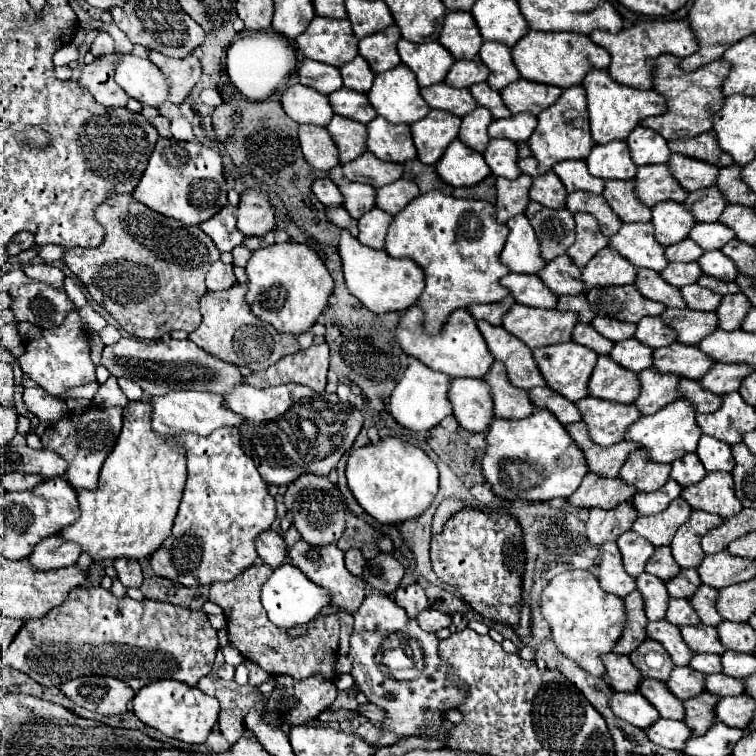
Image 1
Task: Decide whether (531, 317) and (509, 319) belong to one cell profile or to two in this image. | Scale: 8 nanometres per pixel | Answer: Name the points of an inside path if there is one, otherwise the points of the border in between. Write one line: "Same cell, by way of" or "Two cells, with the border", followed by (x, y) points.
Same cell, by way of (512, 326)

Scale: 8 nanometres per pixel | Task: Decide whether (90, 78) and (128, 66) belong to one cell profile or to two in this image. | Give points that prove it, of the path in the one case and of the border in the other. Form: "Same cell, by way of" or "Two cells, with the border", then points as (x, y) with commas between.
Two cells, with the border (119, 58), (117, 61), (117, 70), (115, 71), (115, 79), (116, 82), (124, 89), (124, 92), (128, 94), (129, 98)

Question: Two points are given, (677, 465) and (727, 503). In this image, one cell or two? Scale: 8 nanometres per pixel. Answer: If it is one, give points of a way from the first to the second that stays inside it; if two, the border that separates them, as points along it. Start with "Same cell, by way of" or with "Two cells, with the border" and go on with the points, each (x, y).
Two cells, with the border (683, 489), (687, 488), (688, 486), (693, 486), (698, 482), (701, 482), (707, 476), (707, 473)

